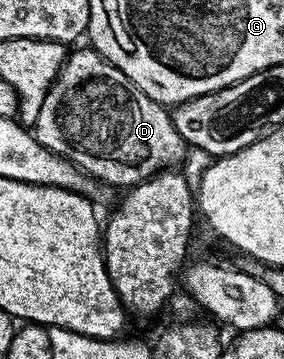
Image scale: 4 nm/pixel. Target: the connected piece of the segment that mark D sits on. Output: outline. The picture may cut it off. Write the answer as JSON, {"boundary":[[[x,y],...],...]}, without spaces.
{"boundary":[[[85,46],[75,52],[69,51],[68,57],[59,74],[54,78],[42,106],[36,111],[34,135],[42,147],[76,164],[82,172],[95,177],[100,184],[117,184],[120,190],[133,184],[140,184],[158,172],[171,169],[184,156],[186,145],[174,126],[169,109],[154,102],[118,66],[114,66],[100,55],[95,48]]]}

